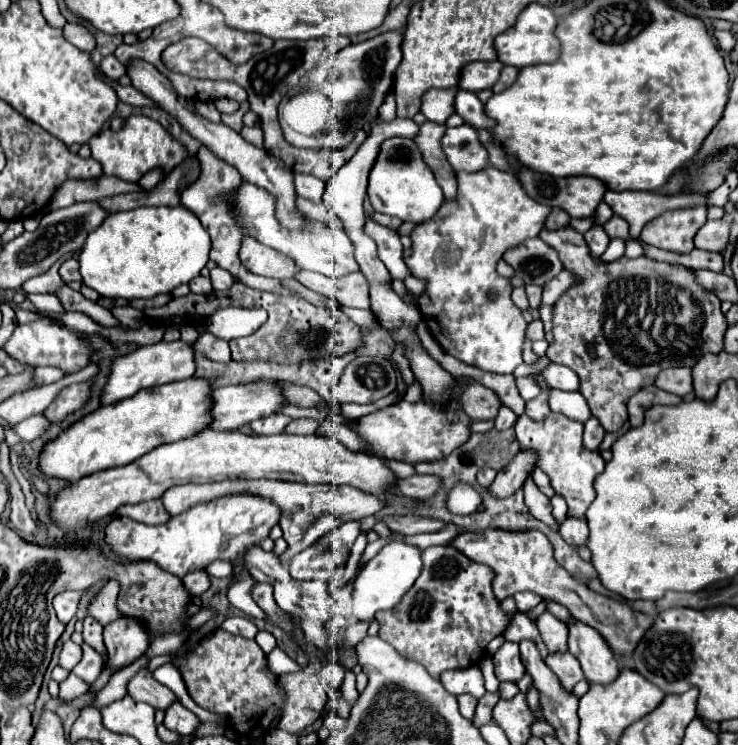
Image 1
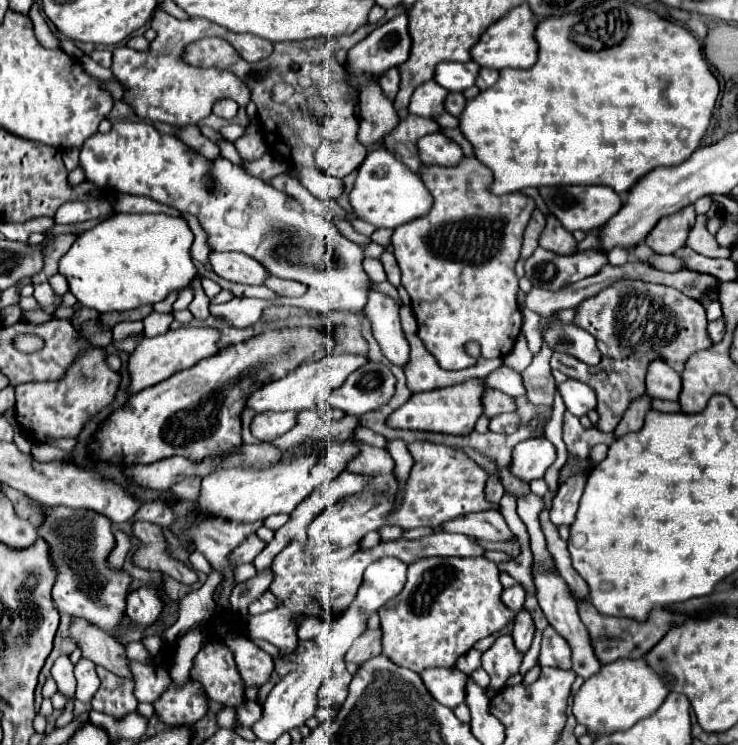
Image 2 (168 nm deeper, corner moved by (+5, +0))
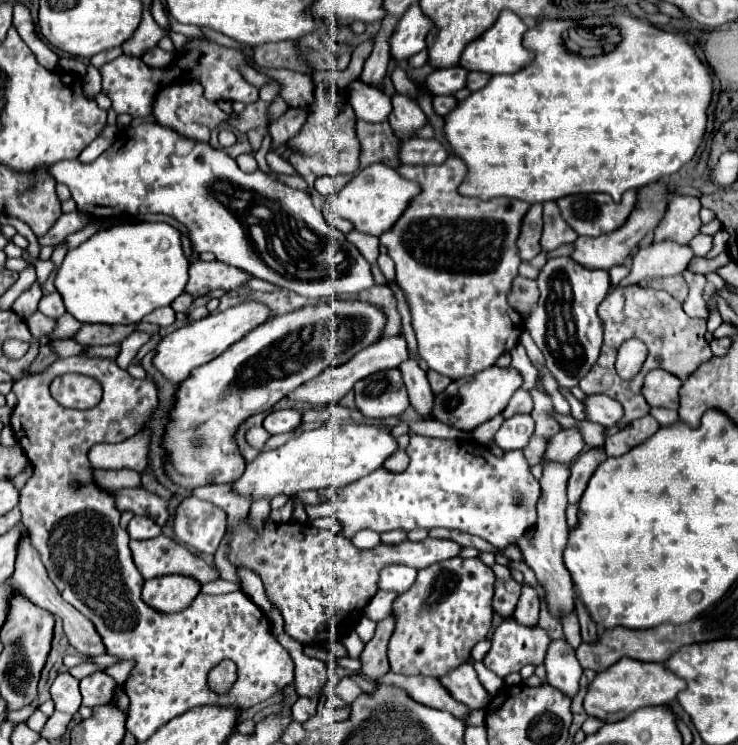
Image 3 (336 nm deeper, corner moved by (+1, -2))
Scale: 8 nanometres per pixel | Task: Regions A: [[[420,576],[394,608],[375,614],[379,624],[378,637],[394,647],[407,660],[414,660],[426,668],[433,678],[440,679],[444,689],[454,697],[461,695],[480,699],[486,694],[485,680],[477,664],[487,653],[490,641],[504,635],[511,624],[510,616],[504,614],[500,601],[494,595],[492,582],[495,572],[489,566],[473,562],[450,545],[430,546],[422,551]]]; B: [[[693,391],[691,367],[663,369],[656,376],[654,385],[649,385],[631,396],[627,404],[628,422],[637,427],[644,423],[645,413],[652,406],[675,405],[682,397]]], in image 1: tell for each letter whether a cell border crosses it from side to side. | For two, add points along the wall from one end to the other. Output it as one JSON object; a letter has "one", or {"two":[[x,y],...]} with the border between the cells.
{"A":{"two":[[475,665],[445,669],[438,676],[439,678]]},"B":{"two":[[652,385],[667,391],[681,397]]}}

